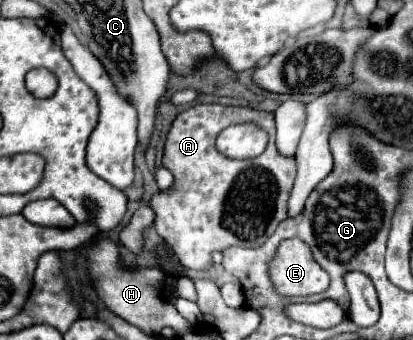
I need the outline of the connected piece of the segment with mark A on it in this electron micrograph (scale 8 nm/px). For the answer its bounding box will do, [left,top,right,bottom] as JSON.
[150,104,296,270]

